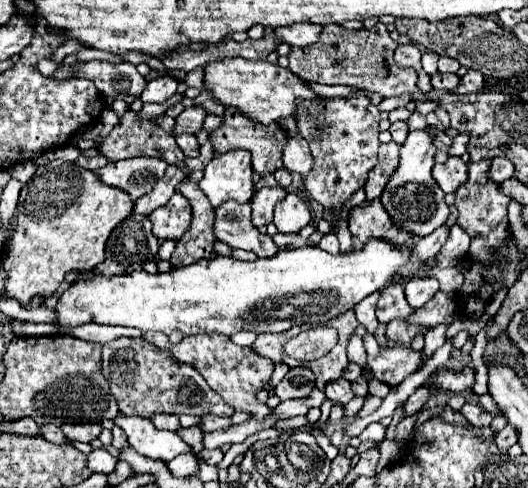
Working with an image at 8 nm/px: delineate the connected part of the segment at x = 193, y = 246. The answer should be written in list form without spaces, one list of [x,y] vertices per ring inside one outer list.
[[[182,181],[178,191],[190,199],[192,205],[192,225],[184,233],[184,239],[178,241],[176,251],[172,253],[172,267],[184,267],[190,263],[196,263],[200,259],[212,259],[214,255],[214,241],[216,237],[212,235],[212,215],[214,207],[208,203],[206,195],[196,183]]]

